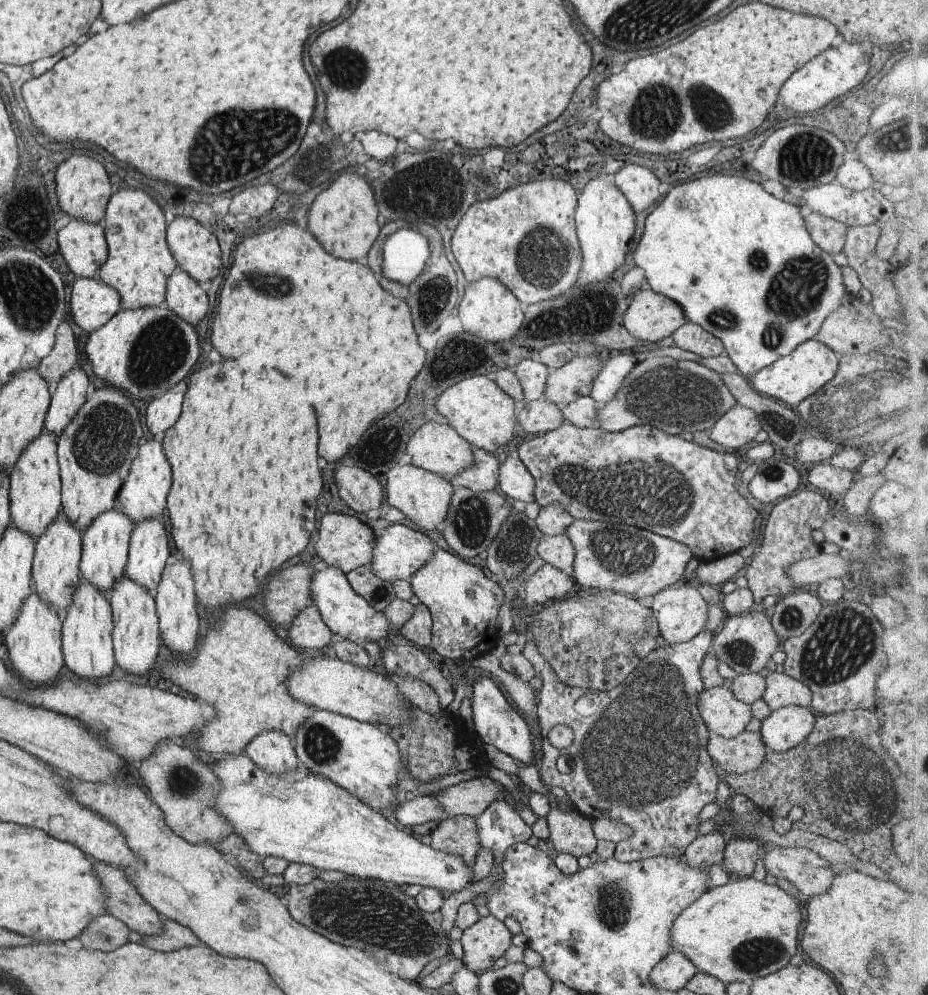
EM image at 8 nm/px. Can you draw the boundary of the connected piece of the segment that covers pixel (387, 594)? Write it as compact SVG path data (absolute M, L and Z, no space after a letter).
M361 565L344 575L351 590L366 600L374 611L382 611L396 598L392 583L377 578L369 565Z

